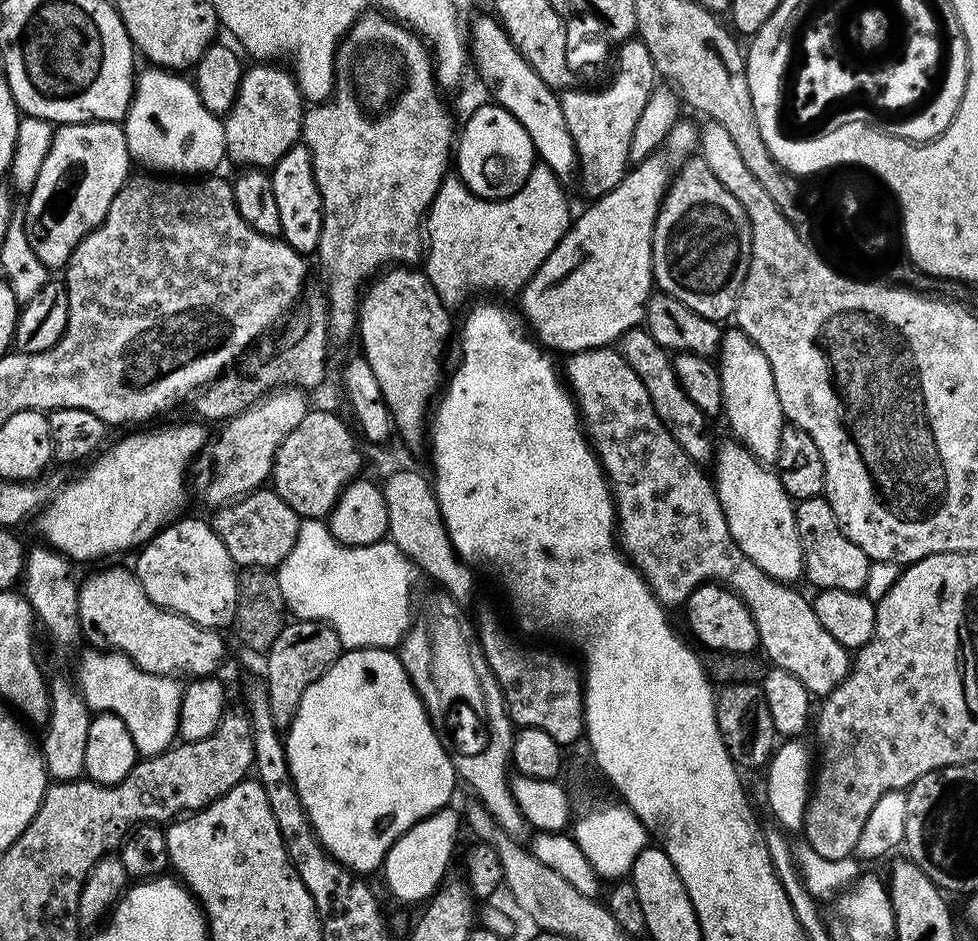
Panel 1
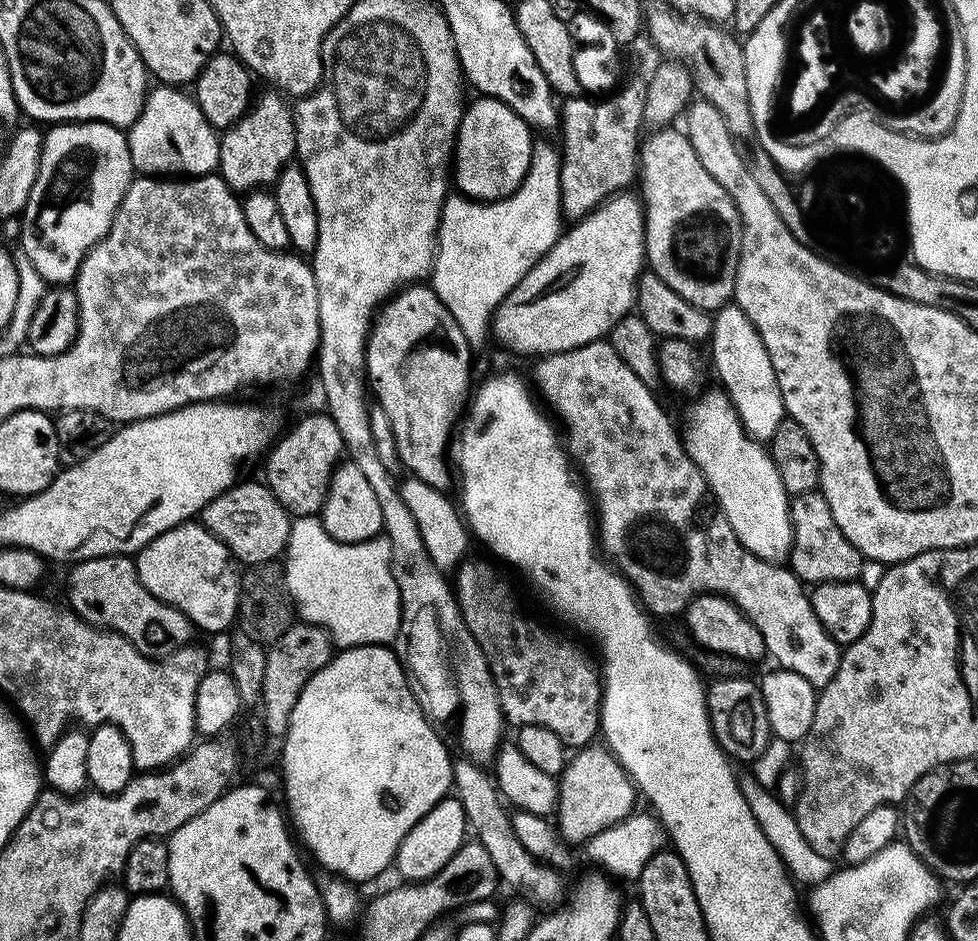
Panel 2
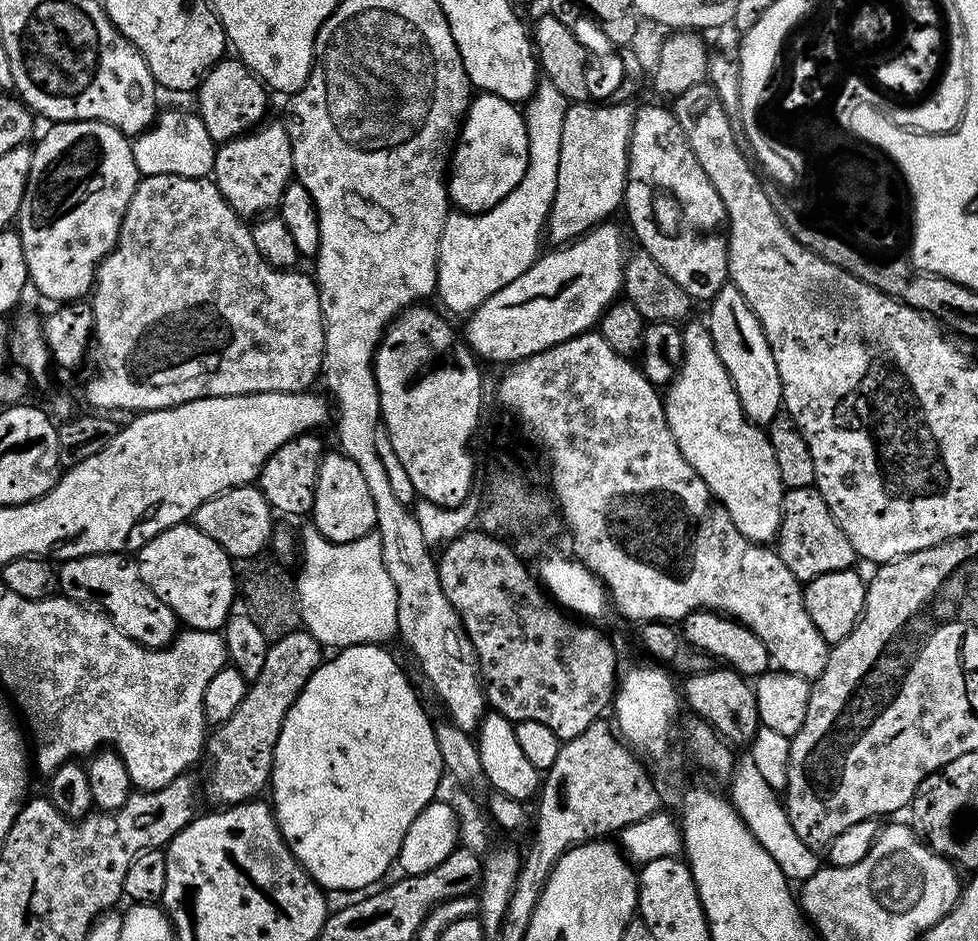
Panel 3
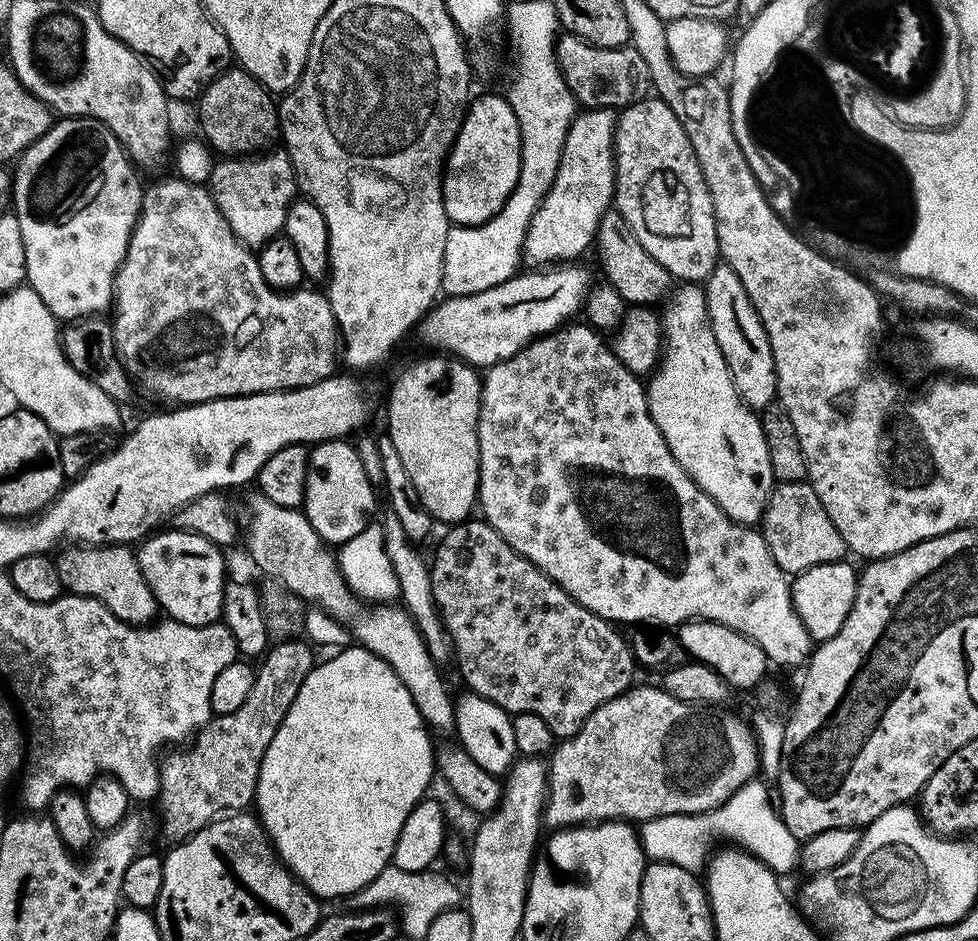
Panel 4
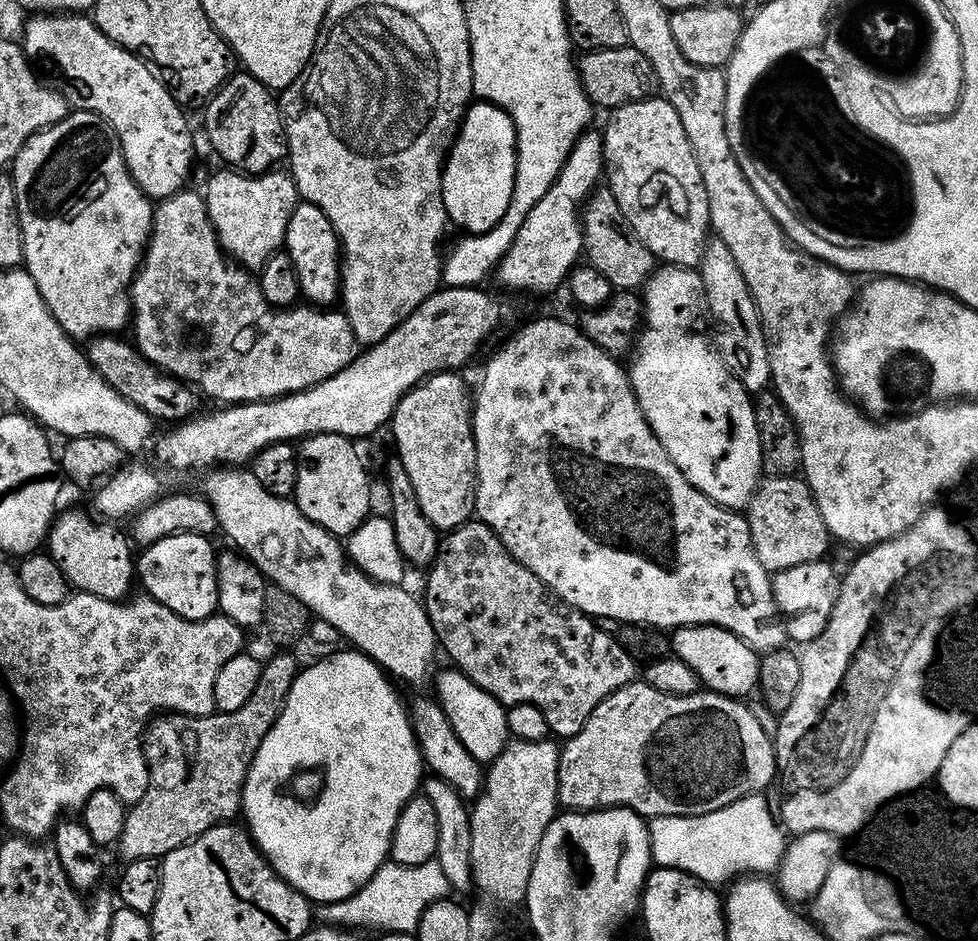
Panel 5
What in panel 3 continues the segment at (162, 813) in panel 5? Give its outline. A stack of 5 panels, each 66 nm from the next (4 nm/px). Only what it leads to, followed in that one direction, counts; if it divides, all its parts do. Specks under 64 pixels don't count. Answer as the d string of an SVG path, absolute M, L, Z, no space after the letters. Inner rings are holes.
M305 630L286 634L268 645L266 662L258 678L248 686L246 698L242 698L238 710L211 729L206 740L209 784L203 785L202 792L213 800L213 805L227 806L255 800L260 791L269 787L272 778L274 750L278 734L284 725L288 711L294 706L298 694L322 663L322 646Z

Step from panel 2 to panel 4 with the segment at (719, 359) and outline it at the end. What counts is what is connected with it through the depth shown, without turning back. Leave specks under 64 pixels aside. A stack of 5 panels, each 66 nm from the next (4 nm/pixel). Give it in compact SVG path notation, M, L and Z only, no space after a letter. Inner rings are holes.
M721 262L708 276L704 293L708 299L714 338L718 338L718 346L732 372L738 394L753 410L769 407L777 399L776 367L768 335L746 294L746 286L742 286L738 274L734 274L730 265Z

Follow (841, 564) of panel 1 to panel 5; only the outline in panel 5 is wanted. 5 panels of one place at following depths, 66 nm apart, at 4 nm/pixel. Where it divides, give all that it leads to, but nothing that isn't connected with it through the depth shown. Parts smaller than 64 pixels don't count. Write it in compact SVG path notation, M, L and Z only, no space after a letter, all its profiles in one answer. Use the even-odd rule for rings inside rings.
M768 476L761 479L759 488L746 509L746 519L752 531L756 552L769 573L775 574L790 566L802 566L827 557L830 533L822 510L810 490L808 481L795 476Z

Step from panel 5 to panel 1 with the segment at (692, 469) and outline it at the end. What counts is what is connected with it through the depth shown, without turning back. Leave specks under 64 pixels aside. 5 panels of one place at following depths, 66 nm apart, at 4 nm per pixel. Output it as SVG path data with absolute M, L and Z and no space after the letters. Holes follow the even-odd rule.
M731 442L732 444L724 444L715 449L714 465L716 464L716 476L714 472L714 483L716 485L716 496L720 500L722 510L726 514L726 526L730 526L730 534L734 538L734 542L742 550L742 554L746 554L746 558L750 558L750 562L754 562L754 566L758 566L765 574L775 580L783 580L785 582L799 581L804 575L804 559L802 558L802 546L798 542L798 530L796 529L796 509L792 497L786 494L786 490L782 486L782 482L776 476L775 471L769 470L765 465L761 464L756 457L751 456L743 444L739 442Z

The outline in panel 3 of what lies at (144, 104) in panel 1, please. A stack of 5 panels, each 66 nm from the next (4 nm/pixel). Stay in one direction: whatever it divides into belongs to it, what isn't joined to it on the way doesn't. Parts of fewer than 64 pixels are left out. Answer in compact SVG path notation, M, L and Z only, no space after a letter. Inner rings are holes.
M161 111L147 131L142 132L133 139L132 153L134 154L135 165L141 175L153 176L154 174L178 174L179 177L207 177L213 168L216 157L216 142L210 138L209 131L200 120L199 115L184 114L182 112Z

